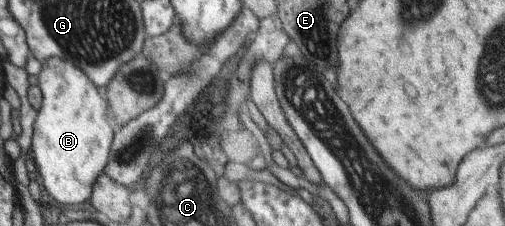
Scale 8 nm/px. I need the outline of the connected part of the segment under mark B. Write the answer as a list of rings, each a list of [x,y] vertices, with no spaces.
[[[52,57],[41,63],[38,87],[42,91],[42,104],[38,109],[32,129],[32,143],[28,150],[42,178],[44,195],[47,199],[64,206],[87,205],[95,182],[108,163],[108,149],[112,141],[112,127],[106,121],[106,103],[100,99],[100,91],[91,79],[78,67],[62,58]]]

